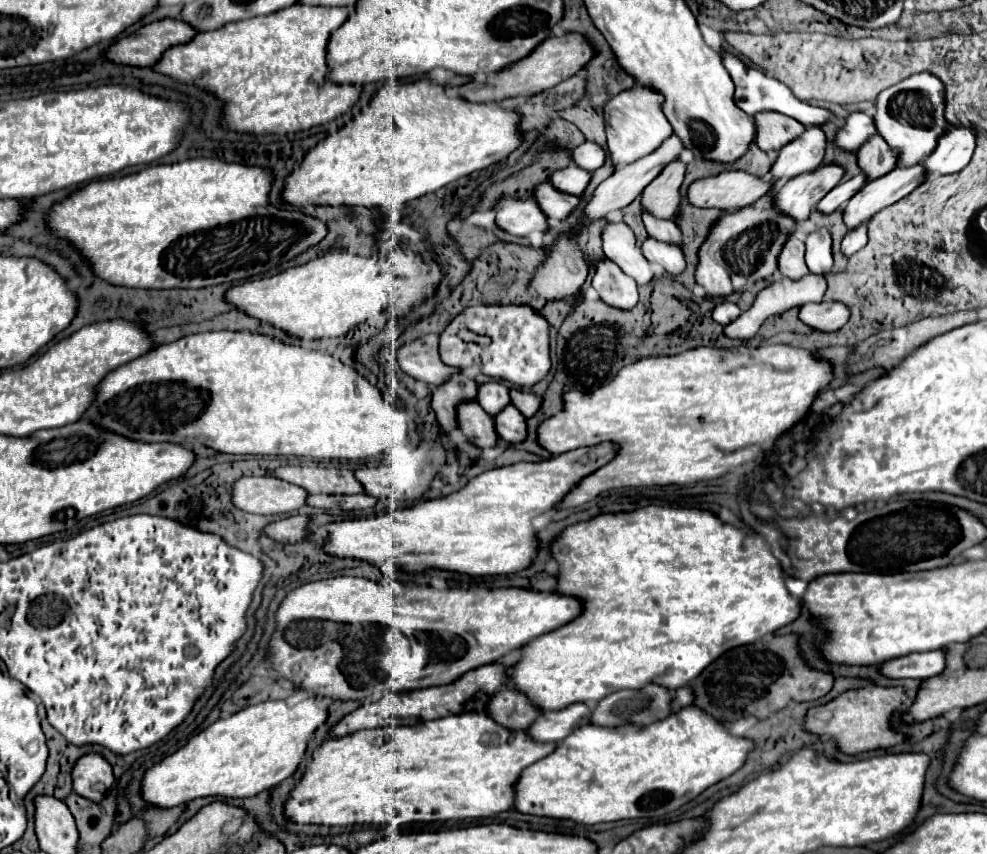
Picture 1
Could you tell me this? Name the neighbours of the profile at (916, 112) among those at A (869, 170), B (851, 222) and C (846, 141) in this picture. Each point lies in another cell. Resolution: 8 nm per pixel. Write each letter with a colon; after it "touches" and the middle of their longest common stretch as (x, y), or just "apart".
A: touches (888, 147)
B: touches (909, 166)
C: touches (874, 125)

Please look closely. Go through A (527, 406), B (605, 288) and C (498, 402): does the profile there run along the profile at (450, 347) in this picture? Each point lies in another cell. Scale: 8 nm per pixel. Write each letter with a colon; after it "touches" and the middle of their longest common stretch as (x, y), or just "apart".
A: touches (519, 388)
B: apart
C: touches (503, 382)

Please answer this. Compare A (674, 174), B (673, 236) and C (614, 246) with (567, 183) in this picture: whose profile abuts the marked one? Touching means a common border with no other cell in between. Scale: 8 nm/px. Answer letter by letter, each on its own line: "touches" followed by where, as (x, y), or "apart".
A: apart
B: apart
C: apart

